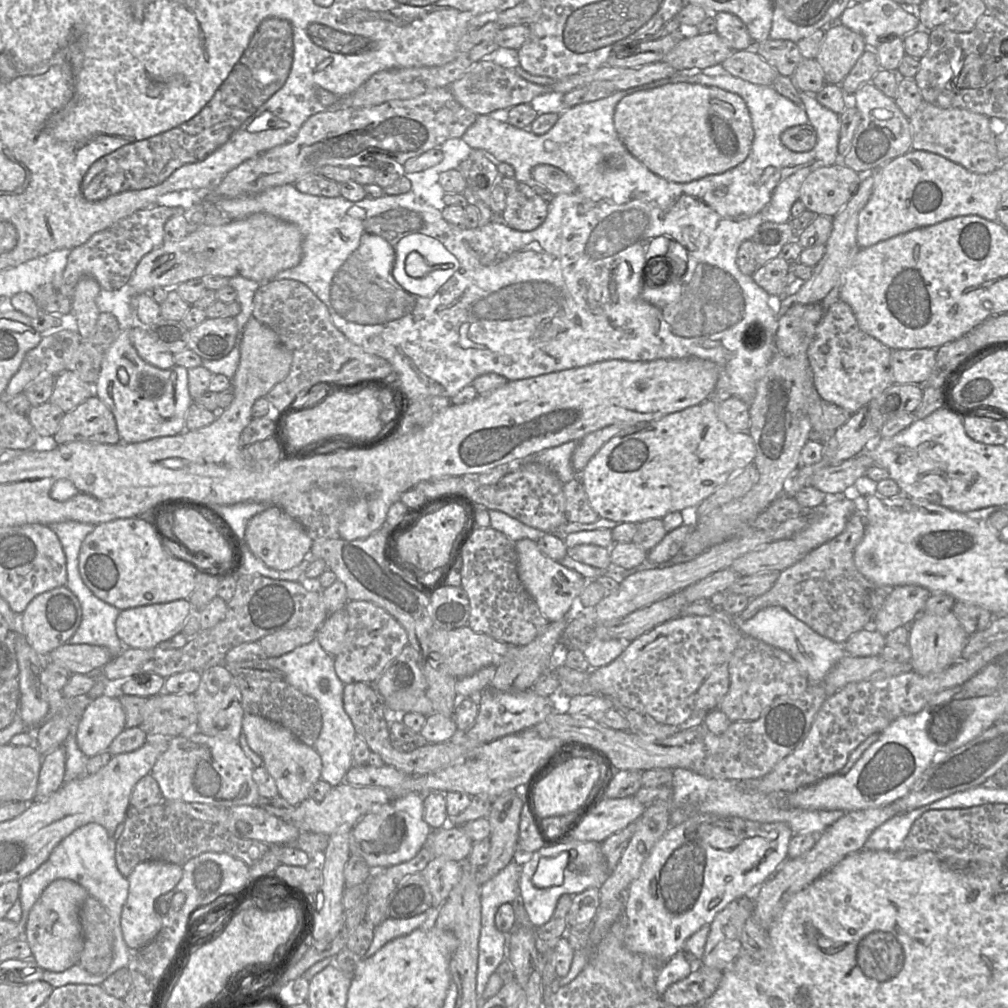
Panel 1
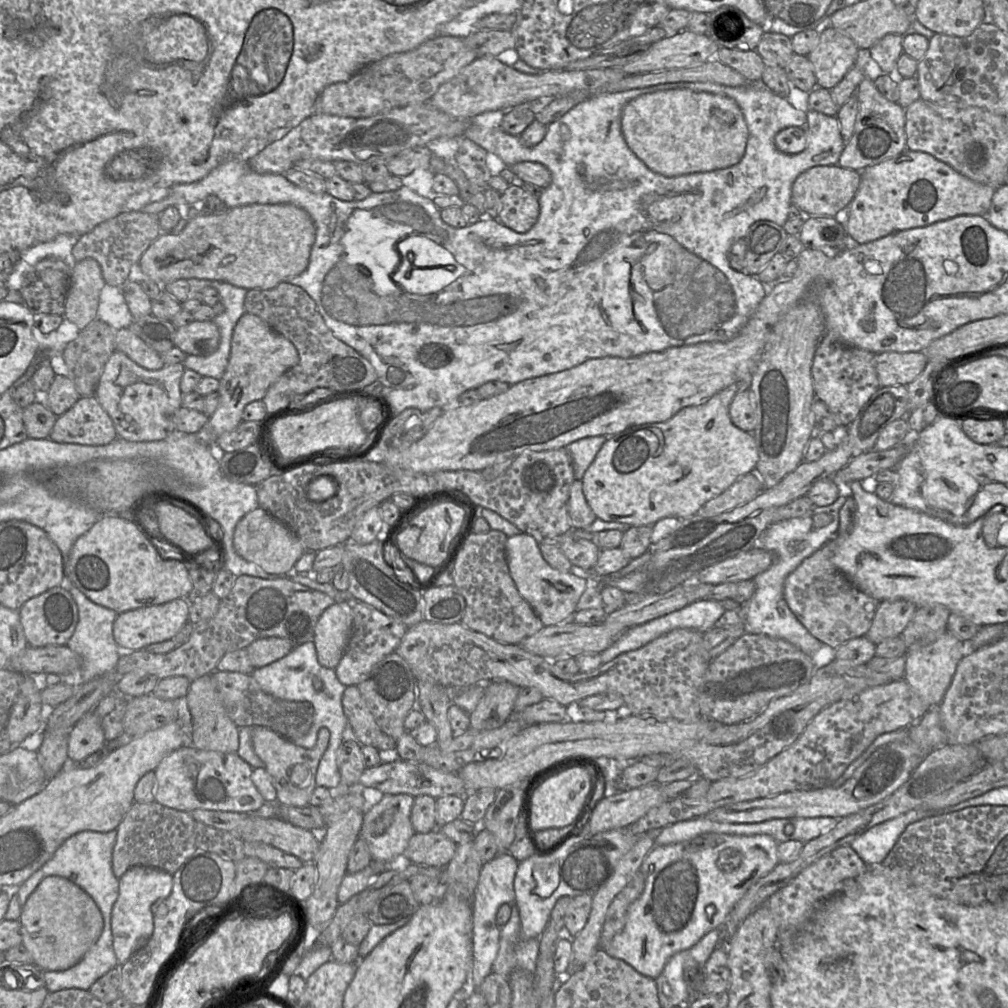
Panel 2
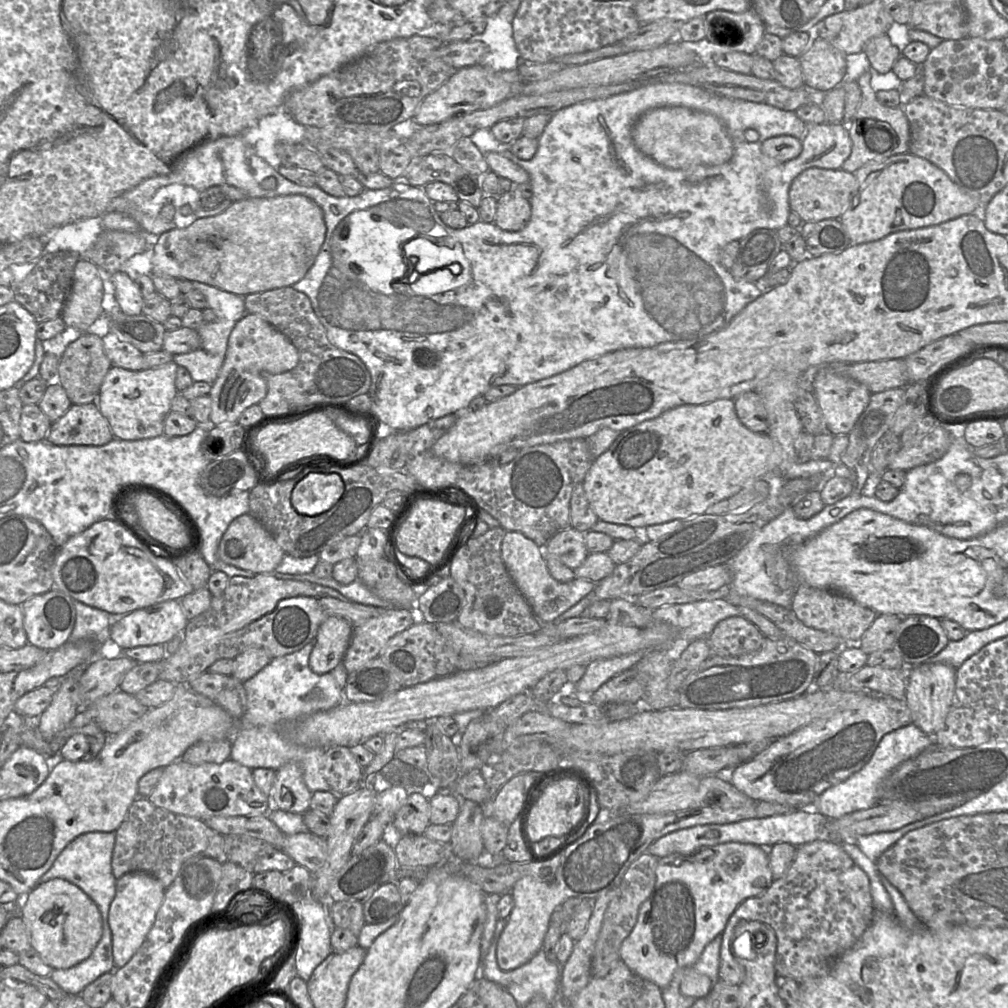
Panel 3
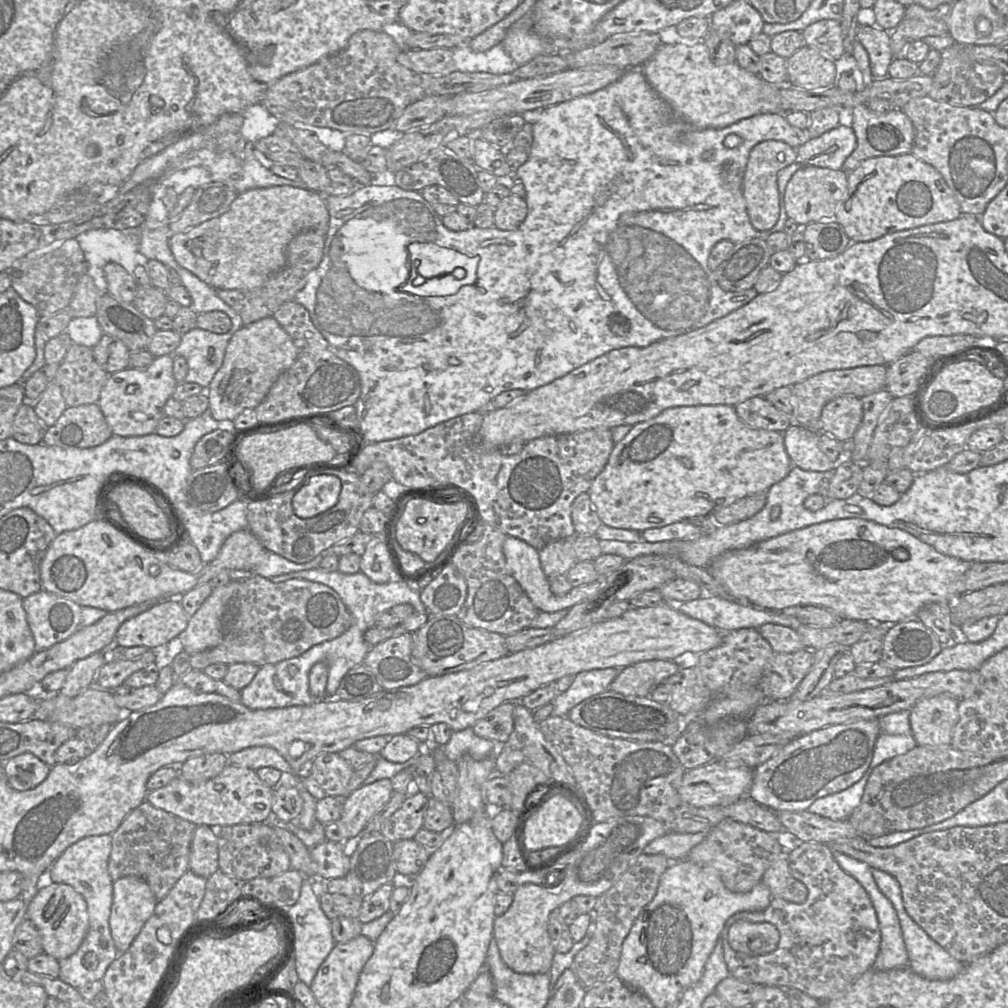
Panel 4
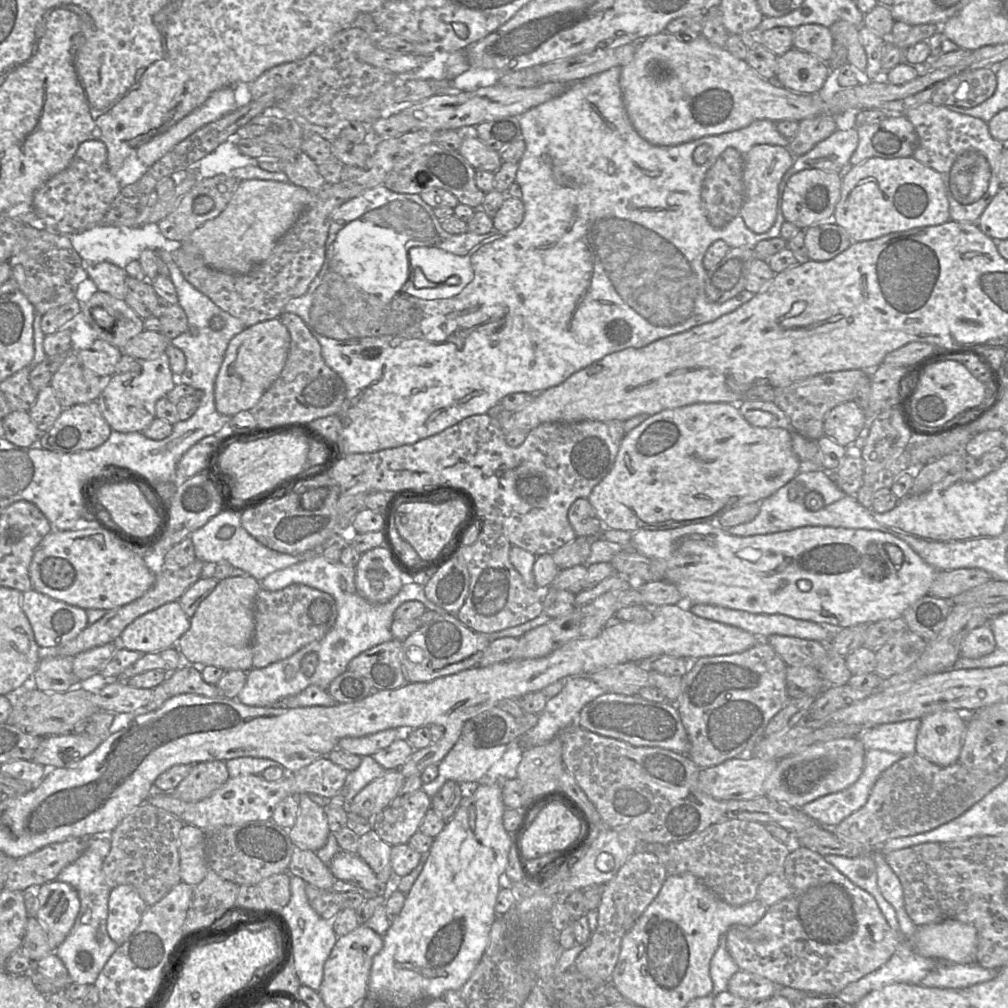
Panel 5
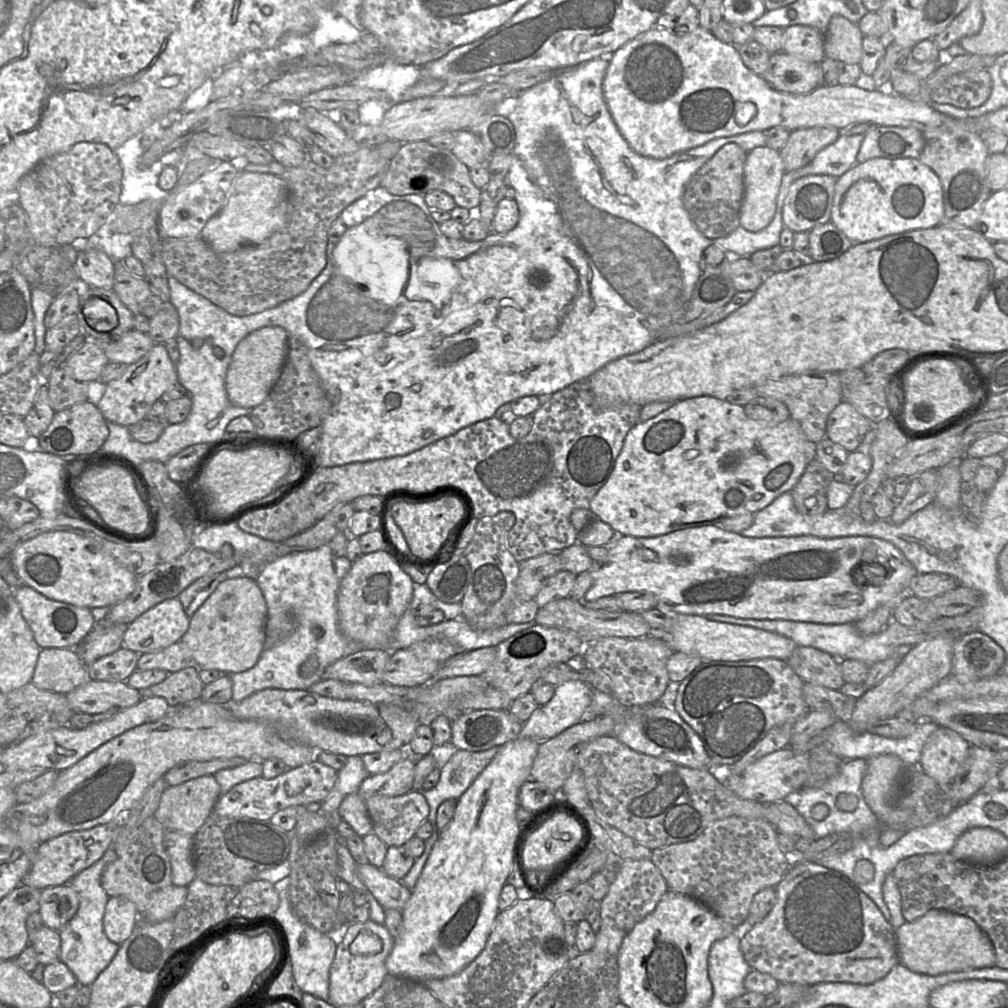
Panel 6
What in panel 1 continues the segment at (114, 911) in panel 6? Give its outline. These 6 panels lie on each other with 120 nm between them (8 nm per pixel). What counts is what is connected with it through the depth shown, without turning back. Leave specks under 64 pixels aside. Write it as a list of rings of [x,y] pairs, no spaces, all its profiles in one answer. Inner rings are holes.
[[[165,861],[140,862],[128,876],[129,893],[121,914],[121,929],[127,946],[140,950],[153,941],[162,927],[162,917],[155,910],[156,899],[175,888],[183,875],[182,866]]]

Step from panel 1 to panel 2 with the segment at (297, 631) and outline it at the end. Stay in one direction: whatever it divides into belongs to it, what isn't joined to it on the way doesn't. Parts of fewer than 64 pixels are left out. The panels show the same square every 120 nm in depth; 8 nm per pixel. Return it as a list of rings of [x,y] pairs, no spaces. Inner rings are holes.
[[[267,637],[253,641],[245,649],[256,669],[285,657],[294,647],[292,642],[285,638]]]

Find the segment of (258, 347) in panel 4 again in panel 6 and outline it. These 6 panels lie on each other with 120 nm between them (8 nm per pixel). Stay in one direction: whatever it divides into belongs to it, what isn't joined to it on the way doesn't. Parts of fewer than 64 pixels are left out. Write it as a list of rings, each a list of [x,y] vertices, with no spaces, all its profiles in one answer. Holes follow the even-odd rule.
[[[280,326],[259,328],[245,336],[235,348],[225,379],[230,402],[253,409],[268,396],[279,379],[288,354],[288,332]]]

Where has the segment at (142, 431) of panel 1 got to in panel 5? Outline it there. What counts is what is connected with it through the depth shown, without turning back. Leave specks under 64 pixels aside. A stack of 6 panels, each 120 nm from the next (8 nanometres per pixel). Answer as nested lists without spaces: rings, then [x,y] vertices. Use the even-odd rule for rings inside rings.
[[[166,352],[159,357],[140,361],[137,370],[114,374],[97,398],[100,412],[111,429],[121,433],[142,432],[156,418],[156,403],[166,397],[178,382],[170,368]]]

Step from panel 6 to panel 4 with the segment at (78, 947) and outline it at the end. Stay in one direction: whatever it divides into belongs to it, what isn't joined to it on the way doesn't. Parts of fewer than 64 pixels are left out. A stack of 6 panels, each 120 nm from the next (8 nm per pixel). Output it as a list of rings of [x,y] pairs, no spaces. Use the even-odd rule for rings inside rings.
[[[110,834],[82,838],[69,846],[46,873],[47,881],[72,886],[84,897],[88,906],[89,928],[82,944],[73,955],[59,960],[58,978],[74,988],[82,988],[87,983],[102,980],[108,967],[118,956],[109,925],[114,883],[108,871],[111,850]]]

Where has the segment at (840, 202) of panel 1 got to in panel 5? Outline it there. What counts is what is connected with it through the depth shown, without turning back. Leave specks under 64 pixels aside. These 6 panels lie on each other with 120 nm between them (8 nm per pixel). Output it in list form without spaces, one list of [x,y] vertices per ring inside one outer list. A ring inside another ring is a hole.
[[[804,169],[793,174],[782,197],[782,212],[786,221],[799,230],[811,225],[832,220],[835,206],[840,198],[842,174],[822,169]]]

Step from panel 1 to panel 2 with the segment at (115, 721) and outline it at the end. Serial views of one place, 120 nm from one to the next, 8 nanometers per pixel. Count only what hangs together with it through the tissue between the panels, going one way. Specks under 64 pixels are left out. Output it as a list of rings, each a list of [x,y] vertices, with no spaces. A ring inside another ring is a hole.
[[[90,711],[72,728],[68,740],[68,757],[77,764],[106,746],[104,730],[99,717]]]

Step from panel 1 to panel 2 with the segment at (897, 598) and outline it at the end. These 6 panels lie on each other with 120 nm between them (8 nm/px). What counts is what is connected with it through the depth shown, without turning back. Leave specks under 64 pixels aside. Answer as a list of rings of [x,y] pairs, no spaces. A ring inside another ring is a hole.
[[[885,600],[879,603],[866,636],[875,645],[900,636],[913,618],[917,605],[908,600]]]

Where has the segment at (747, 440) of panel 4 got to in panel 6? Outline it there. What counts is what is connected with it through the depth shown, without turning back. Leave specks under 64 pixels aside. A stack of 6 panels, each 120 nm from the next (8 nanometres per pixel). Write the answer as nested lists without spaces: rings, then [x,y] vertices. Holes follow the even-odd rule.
[[[699,396],[675,402],[671,407],[646,421],[639,421],[627,433],[623,447],[618,455],[611,474],[605,484],[598,490],[590,503],[593,517],[608,523],[614,531],[624,536],[655,537],[670,532],[710,525],[744,513],[756,513],[771,504],[778,496],[790,491],[801,478],[808,463],[816,456],[816,443],[811,442],[802,431],[799,423],[792,418],[777,426],[765,426],[749,418],[744,407],[731,404],[713,396]]]

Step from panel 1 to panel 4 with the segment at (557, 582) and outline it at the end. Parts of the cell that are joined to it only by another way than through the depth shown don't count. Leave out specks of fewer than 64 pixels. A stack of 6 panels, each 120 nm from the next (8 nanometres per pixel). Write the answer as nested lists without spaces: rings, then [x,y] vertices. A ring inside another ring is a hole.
[[[507,535],[503,545],[503,552],[509,572],[520,584],[539,612],[556,612],[570,609],[595,594],[602,585],[602,578],[599,578],[592,583],[573,587],[563,596],[557,596],[551,591],[548,577],[542,569],[539,550],[519,538]]]

